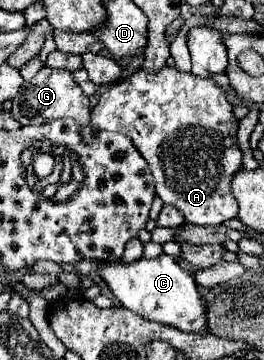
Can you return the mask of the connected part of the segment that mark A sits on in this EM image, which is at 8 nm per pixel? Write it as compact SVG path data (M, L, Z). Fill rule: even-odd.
M175 66L139 70L99 96L99 102L91 108L89 124L101 130L121 132L133 140L149 164L157 196L165 204L173 204L185 216L187 224L223 224L237 216L237 200L231 192L233 174L241 168L243 160L243 152L237 144L237 118L233 116L233 106L227 102L227 94L211 78L197 78Z

